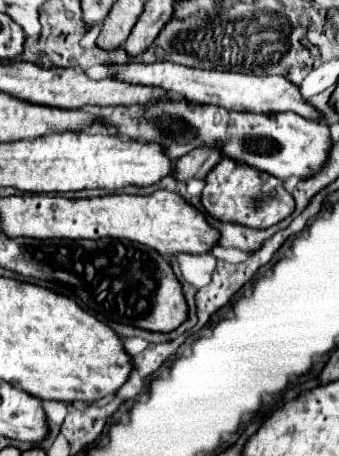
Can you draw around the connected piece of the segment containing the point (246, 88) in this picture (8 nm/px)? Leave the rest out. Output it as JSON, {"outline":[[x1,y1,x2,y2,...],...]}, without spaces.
{"outline":[[153,62,153,64,105,64,111,78,127,82,127,84,141,84,141,86,153,86,161,88,171,98,185,98,193,102,205,102,215,104,227,110,237,112,263,112,263,114,275,114,275,112,295,112,309,120,319,120,321,114,311,108,299,94,299,88,285,80,283,76,253,76,253,74,239,74,239,72,219,72,219,70,199,70,199,68,187,68,171,62]]}

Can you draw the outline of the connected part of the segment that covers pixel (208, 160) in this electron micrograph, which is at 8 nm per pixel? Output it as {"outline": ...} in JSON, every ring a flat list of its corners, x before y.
{"outline":[[195,148,195,152,189,152,175,160,173,166,173,178,179,182,187,182,191,178,205,178,207,172,217,164,221,154,211,148]]}

